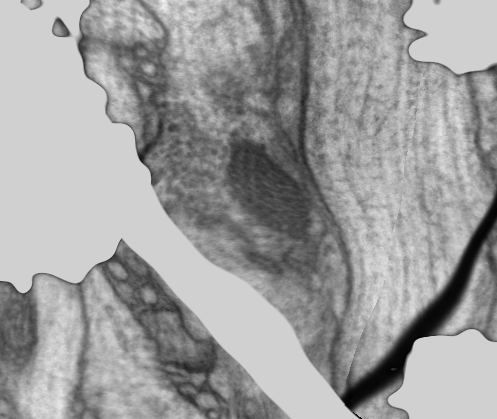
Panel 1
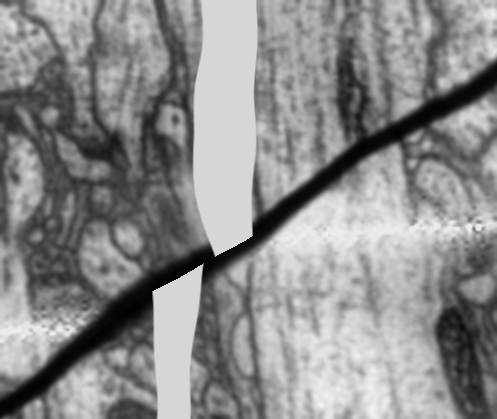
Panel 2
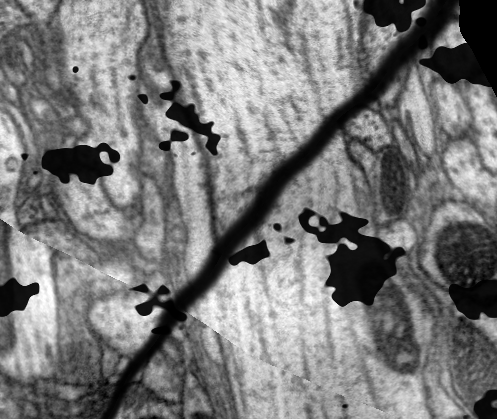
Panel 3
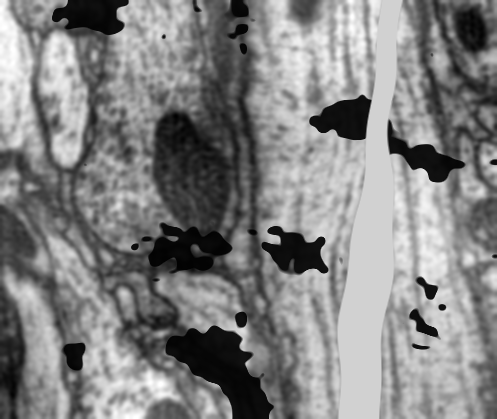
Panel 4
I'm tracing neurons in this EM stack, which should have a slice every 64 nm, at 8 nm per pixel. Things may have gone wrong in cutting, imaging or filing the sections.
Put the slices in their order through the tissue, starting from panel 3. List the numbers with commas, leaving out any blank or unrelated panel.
3, 2, 1, 4

